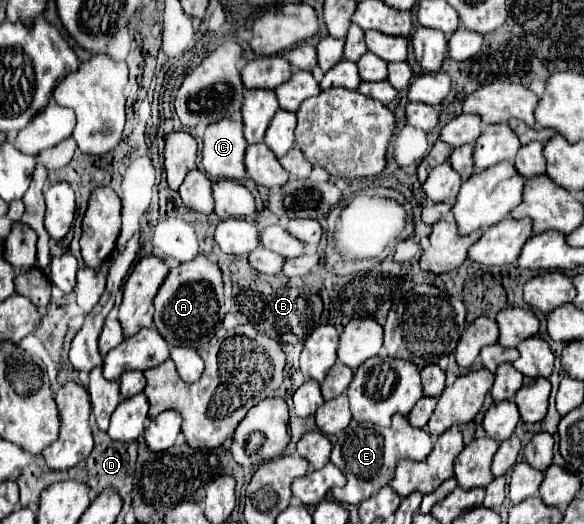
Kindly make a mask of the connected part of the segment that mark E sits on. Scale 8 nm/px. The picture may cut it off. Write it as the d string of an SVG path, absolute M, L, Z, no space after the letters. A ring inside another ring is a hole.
M396 414L392 418L390 428L374 426L368 422L350 422L336 438L334 450L332 450L332 464L336 464L342 474L348 478L348 484L344 488L334 488L332 494L342 504L360 504L362 500L374 496L380 488L388 486L388 482L394 476L396 462L402 458L408 460L426 460L426 456L432 450L430 434L422 428L410 426L408 418L402 414Z

